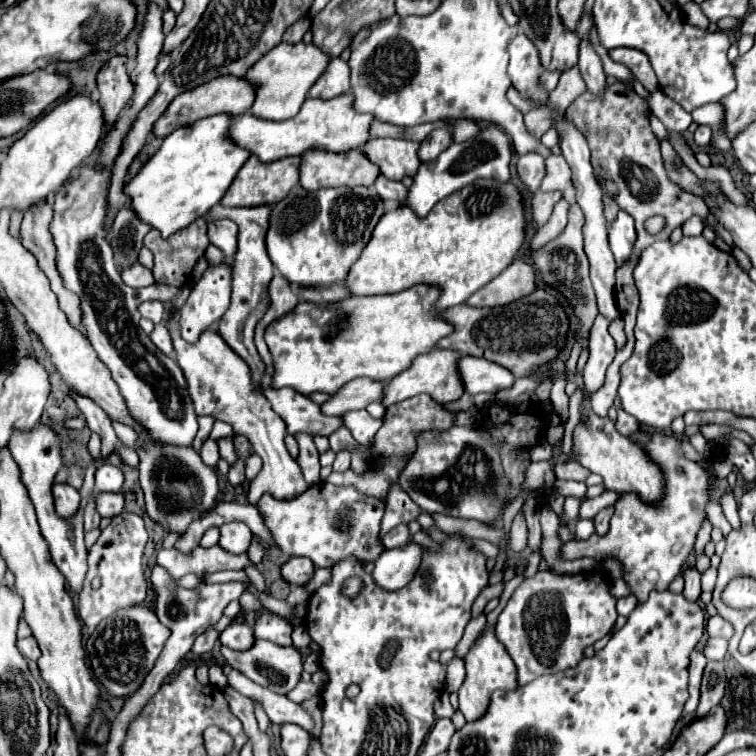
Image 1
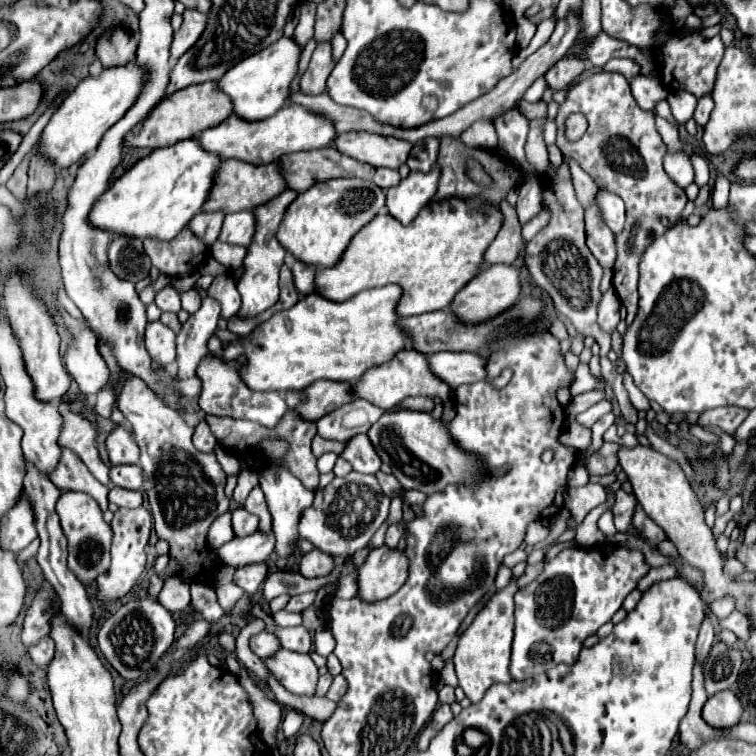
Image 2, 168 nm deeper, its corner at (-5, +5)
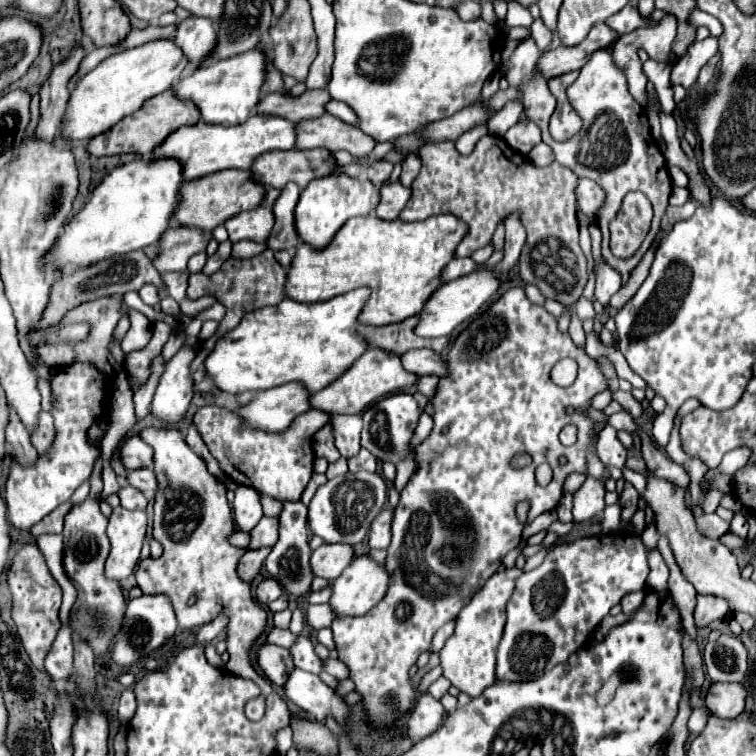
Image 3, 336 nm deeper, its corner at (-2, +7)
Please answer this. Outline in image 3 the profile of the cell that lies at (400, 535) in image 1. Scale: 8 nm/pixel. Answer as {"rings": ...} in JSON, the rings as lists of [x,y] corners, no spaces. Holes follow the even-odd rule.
{"rings":[[[383,509],[377,519],[373,521],[371,525],[371,531],[369,531],[369,547],[371,549],[385,549],[389,547],[389,541],[391,541],[391,519],[393,519],[393,513]]]}

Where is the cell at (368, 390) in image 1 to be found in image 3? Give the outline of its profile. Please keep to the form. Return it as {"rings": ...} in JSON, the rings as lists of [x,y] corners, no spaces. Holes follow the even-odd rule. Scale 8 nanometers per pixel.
{"rings":[[[299,381],[261,391],[251,403],[237,409],[237,415],[249,421],[255,429],[285,431],[293,419],[313,409],[309,405],[311,393]]]}

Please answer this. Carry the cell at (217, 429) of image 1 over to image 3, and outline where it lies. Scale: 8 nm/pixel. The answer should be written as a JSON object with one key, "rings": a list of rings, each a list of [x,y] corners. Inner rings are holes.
{"rings":[[[207,405],[195,413],[193,423],[227,477],[275,499],[297,501],[313,475],[313,435],[329,423],[329,415],[311,409],[299,415],[285,431],[261,431],[245,427],[243,419],[225,407]]]}

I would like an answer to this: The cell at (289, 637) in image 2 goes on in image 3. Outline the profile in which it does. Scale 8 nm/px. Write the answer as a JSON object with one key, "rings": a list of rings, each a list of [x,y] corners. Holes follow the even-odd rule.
{"rings":[[[297,635],[297,641],[289,649],[295,667],[305,669],[309,673],[319,673],[321,671],[321,659],[313,651],[313,643],[305,635]]]}

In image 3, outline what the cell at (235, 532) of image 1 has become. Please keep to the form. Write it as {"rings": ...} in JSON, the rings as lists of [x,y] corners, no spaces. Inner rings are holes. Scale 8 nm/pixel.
{"rings":[[[237,487],[235,501],[233,501],[233,517],[235,517],[235,525],[241,531],[251,531],[259,523],[259,519],[263,517],[263,511],[255,489]]]}

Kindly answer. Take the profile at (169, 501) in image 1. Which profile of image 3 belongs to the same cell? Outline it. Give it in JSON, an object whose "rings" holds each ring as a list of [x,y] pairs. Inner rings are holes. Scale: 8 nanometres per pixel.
{"rings":[[[145,427],[139,431],[139,437],[155,451],[153,471],[159,489],[155,493],[153,537],[165,545],[165,553],[159,559],[141,561],[135,573],[137,585],[147,595],[167,595],[175,607],[181,629],[197,629],[219,613],[225,613],[229,617],[227,651],[231,655],[225,669],[237,677],[255,681],[263,697],[267,697],[273,685],[251,667],[247,655],[251,643],[265,629],[267,611],[253,601],[251,585],[237,577],[237,563],[245,551],[231,547],[227,541],[227,535],[235,527],[225,497],[227,489],[205,469],[205,461],[185,445],[185,437],[177,427]],[[191,595],[197,599],[195,605],[187,605]]]}

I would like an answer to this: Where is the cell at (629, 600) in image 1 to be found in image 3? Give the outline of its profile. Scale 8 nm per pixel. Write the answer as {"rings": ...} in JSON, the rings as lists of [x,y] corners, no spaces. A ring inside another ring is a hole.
{"rings":[[[635,591],[635,593],[629,593],[621,599],[621,607],[623,607],[623,613],[629,615],[633,613],[641,603],[643,603],[643,597],[645,597],[645,591]]]}

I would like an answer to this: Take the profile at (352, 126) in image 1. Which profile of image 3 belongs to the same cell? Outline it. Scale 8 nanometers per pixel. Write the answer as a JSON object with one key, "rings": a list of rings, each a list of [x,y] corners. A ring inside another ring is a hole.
{"rings":[[[253,113],[245,125],[205,125],[199,121],[195,125],[185,125],[169,135],[161,147],[153,151],[155,157],[175,157],[183,165],[185,179],[197,179],[221,169],[251,169],[253,161],[267,151],[293,149],[295,147],[297,125],[283,117]]]}

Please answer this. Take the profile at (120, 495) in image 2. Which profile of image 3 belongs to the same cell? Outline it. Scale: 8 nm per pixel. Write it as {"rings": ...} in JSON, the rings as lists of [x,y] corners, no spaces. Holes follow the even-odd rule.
{"rings":[[[125,485],[123,489],[119,489],[119,499],[121,499],[121,507],[125,509],[141,509],[145,511],[147,507],[147,499],[139,489],[133,489],[131,485]]]}

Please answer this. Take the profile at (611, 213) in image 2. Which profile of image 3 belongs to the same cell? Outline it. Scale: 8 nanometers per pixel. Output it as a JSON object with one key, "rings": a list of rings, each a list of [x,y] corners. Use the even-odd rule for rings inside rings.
{"rings":[[[581,179],[579,185],[577,185],[577,203],[581,207],[581,211],[591,219],[591,223],[595,225],[595,217],[601,209],[601,205],[605,203],[605,191],[597,185],[597,183],[591,183],[587,185],[587,179]]]}

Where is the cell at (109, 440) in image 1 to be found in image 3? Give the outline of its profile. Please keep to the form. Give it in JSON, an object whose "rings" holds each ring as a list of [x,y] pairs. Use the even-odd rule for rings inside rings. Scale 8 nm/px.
{"rings":[[[137,435],[127,437],[119,449],[119,459],[125,465],[125,469],[141,469],[151,467],[153,461],[153,449],[149,449],[147,443],[143,443]]]}

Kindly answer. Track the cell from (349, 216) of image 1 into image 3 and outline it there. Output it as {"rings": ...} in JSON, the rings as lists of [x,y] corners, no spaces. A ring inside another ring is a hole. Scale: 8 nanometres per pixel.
{"rings":[[[329,175],[311,181],[299,197],[295,217],[297,217],[297,235],[303,243],[309,247],[321,251],[329,245],[333,235],[345,225],[347,219],[357,215],[373,215],[379,205],[379,187],[375,187],[371,181],[361,181],[357,177],[349,175]]]}

